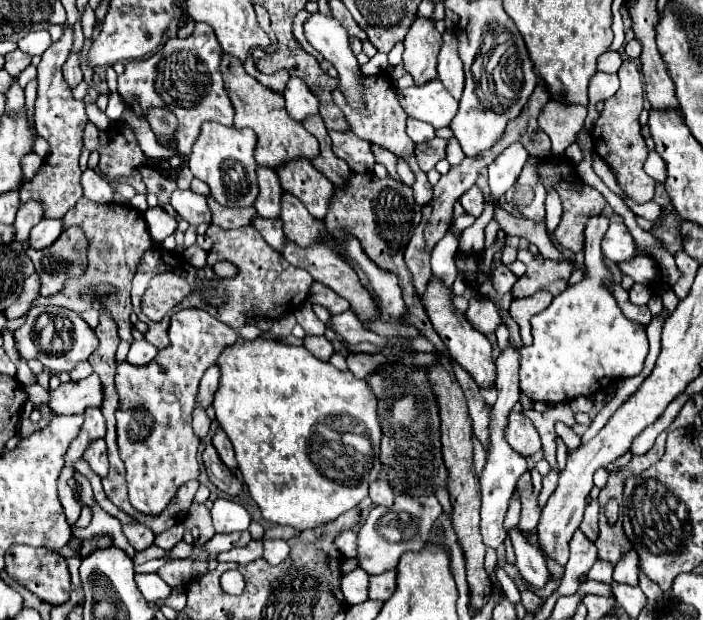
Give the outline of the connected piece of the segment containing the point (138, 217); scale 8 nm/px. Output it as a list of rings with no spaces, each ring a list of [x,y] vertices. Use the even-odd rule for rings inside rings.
[[[82,197],[62,217],[62,221],[64,221],[64,227],[80,225],[90,239],[86,275],[80,275],[78,279],[70,279],[70,283],[66,283],[66,295],[54,295],[54,299],[40,297],[38,303],[34,303],[34,305],[60,305],[60,307],[72,309],[76,313],[82,313],[86,309],[106,307],[114,315],[114,321],[118,323],[120,339],[126,343],[132,343],[134,341],[132,321],[130,321],[132,277],[134,277],[134,271],[140,263],[142,251],[146,251],[146,247],[150,247],[150,243],[152,243],[144,215],[136,209],[130,209],[130,207],[122,207],[116,203],[98,205],[98,203]]]

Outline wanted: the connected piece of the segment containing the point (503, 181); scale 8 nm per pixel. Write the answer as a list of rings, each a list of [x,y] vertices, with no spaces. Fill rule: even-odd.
[[[512,143],[508,145],[496,159],[494,163],[488,167],[488,183],[490,183],[490,199],[484,201],[484,211],[476,221],[482,221],[486,225],[486,221],[492,221],[494,215],[494,207],[496,203],[502,199],[502,195],[506,193],[506,189],[510,189],[522,167],[526,165],[526,161],[530,159],[530,153],[524,149],[522,143]]]

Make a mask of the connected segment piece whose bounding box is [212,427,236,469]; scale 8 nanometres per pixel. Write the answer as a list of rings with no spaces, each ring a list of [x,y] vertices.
[[[218,427],[218,431],[212,435],[212,445],[216,447],[220,459],[224,461],[226,467],[234,469],[236,467],[236,459],[234,459],[234,449],[232,449],[232,443],[230,439],[226,437],[226,433],[222,431],[222,427]]]

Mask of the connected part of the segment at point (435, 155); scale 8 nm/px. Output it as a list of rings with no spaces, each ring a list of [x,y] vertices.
[[[434,137],[432,141],[428,143],[418,143],[416,149],[414,149],[414,155],[416,155],[416,161],[418,161],[418,167],[428,173],[430,169],[434,169],[434,165],[446,157],[446,145],[448,141],[446,139],[440,139],[440,137]]]

